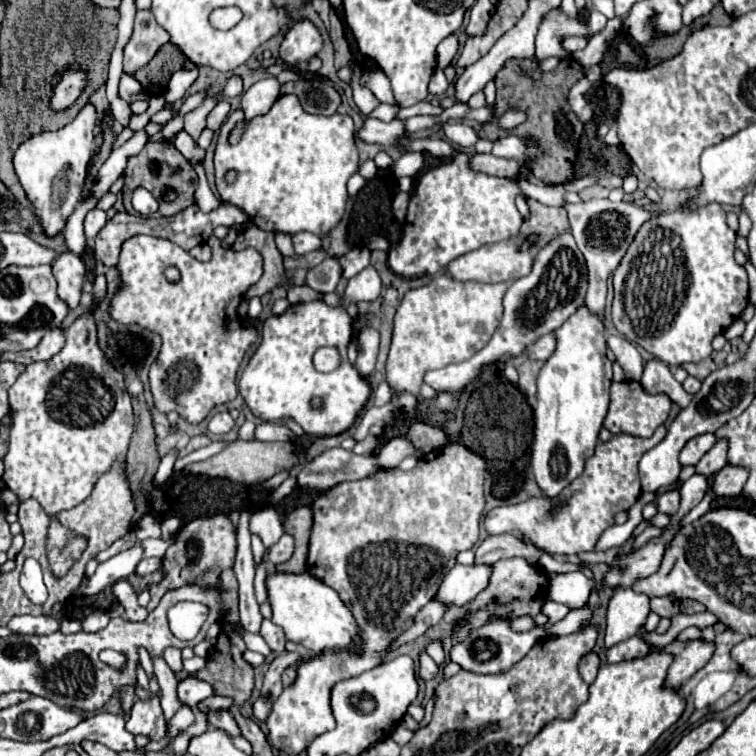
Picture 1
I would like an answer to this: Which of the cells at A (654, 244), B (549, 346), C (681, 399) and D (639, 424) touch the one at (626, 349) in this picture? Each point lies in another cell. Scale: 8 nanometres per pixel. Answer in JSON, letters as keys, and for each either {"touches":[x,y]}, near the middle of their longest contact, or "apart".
{"A":{"touches":[626,339]},"B":"apart","C":{"touches":[642,371]},"D":{"touches":[632,379]}}

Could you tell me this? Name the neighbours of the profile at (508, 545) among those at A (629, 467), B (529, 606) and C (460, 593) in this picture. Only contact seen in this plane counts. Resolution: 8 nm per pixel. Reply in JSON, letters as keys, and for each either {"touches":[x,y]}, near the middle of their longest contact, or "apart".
{"A":{"touches":[520,536]},"B":{"touches":[514,557]},"C":{"touches":[481,564]}}

